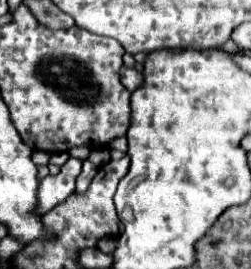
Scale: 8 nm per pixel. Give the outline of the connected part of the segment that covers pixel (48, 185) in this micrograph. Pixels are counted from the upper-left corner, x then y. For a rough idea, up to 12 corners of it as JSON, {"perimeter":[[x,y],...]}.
{"perimeter":[[70,157],[38,185],[38,215],[74,193],[82,161]]}

